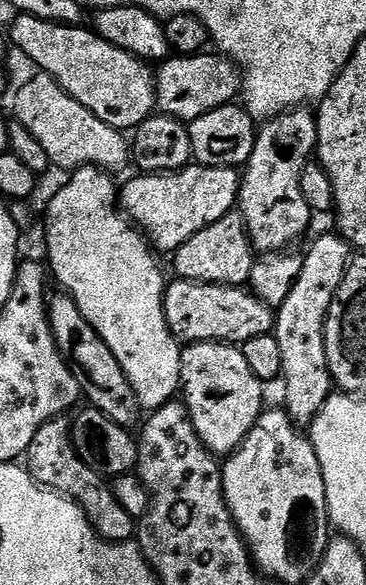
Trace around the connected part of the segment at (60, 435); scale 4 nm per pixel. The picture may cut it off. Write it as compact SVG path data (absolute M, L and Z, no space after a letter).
M69 417L49 418L45 422L40 432L32 436L32 444L24 455L24 465L39 486L71 498L105 542L128 542L135 537L136 520L124 512L124 504L116 500L111 483L91 466L84 464L76 452Z

